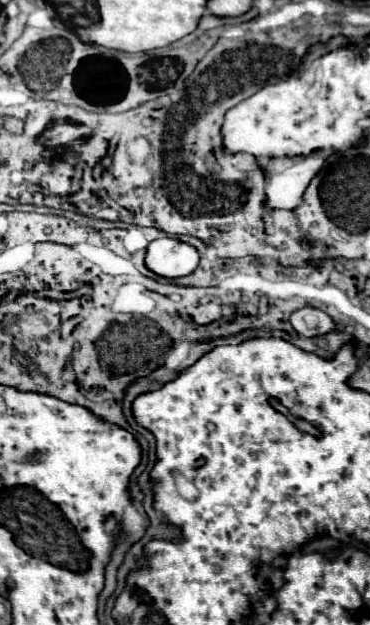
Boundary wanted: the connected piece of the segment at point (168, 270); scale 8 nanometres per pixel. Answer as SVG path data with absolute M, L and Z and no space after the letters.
M161 237L149 243L145 255L145 267L159 277L177 279L193 273L199 265L199 253L177 239Z

